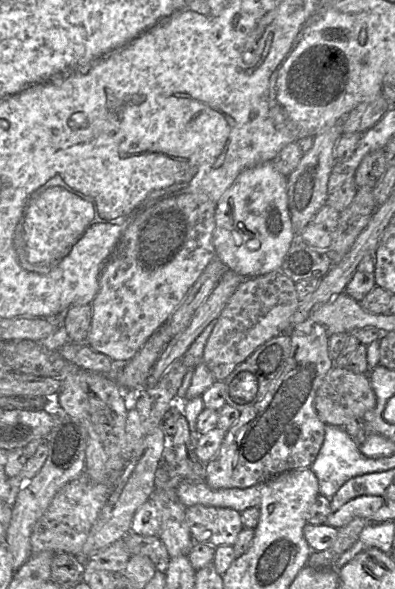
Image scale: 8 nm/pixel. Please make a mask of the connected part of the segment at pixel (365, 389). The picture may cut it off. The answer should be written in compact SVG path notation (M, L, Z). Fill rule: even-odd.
M333 366L324 377L314 399L318 418L325 425L344 426L352 418L364 419L374 409L376 396L365 374L354 373L347 368Z

